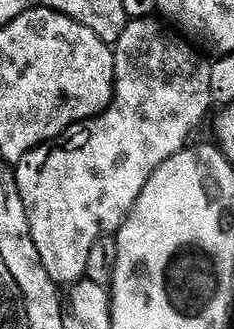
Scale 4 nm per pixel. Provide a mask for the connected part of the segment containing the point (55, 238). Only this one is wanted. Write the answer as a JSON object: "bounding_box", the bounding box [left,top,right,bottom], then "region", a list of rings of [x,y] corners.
{"bounding_box":[16,17,213,288],"region":[[[154,17],[130,19],[123,35],[113,44],[116,88],[112,104],[101,115],[69,126],[56,141],[44,142],[16,163],[17,187],[23,208],[27,208],[31,240],[39,248],[39,260],[47,268],[47,276],[58,287],[68,288],[85,278],[87,256],[91,256],[95,240],[116,235],[150,175],[188,145],[193,128],[213,106],[210,61],[186,39],[167,29]]]}

